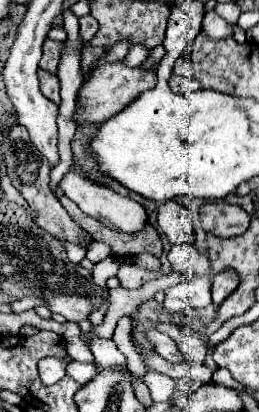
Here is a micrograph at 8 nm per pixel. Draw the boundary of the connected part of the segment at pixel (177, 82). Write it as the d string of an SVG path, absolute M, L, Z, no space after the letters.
M172 75L170 81L168 81L170 89L174 93L192 93L192 91L198 91L200 89L200 83L196 79L188 79L188 77L178 77L178 75Z

